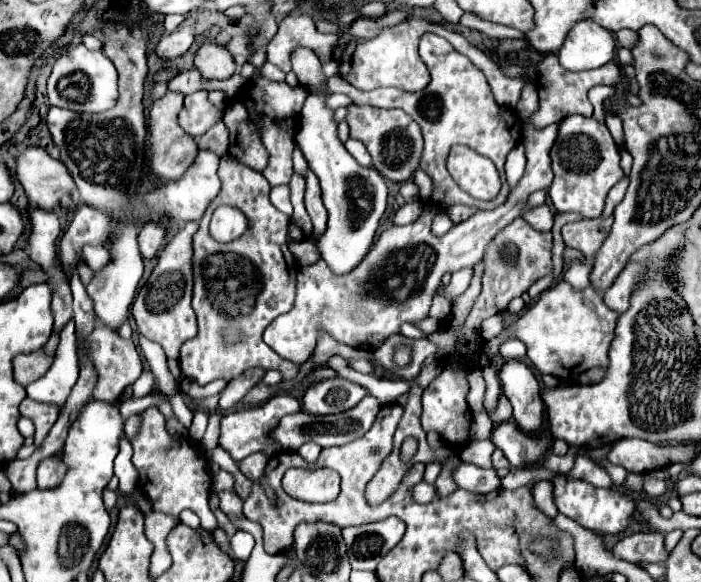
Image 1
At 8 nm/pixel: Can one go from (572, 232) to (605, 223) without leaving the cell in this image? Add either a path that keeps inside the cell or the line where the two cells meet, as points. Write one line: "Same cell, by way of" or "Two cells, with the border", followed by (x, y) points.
Same cell, by way of (588, 225)

